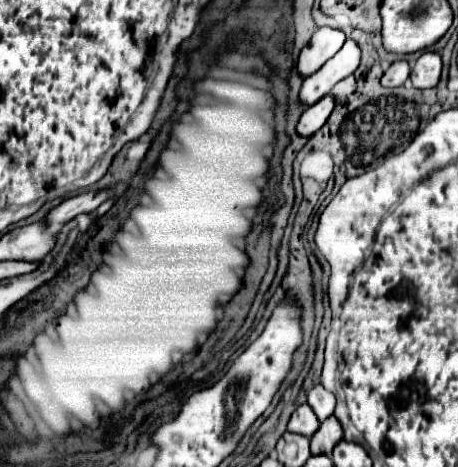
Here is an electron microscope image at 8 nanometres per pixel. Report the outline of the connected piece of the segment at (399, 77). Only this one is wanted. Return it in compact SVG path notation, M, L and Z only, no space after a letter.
M395 61L381 77L381 83L383 83L383 87L399 87L407 81L407 77L409 77L409 63L407 61Z

